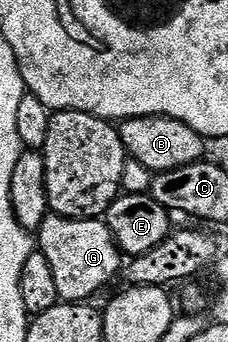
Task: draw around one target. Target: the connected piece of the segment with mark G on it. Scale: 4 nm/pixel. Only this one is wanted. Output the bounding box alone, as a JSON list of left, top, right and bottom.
[36,215,124,302]

